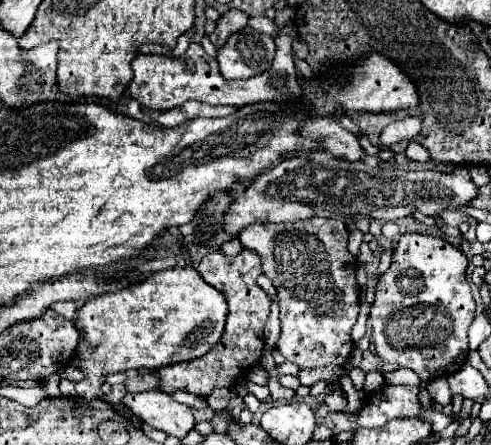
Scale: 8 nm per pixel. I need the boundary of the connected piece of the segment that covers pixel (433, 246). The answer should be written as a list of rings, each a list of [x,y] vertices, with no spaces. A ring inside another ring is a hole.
[[[404,233],[392,253],[390,269],[378,279],[376,299],[370,311],[372,321],[372,337],[378,351],[378,357],[384,363],[398,363],[400,367],[408,367],[420,375],[426,383],[432,377],[446,377],[458,367],[462,367],[468,359],[468,327],[474,319],[474,299],[470,293],[470,283],[466,279],[468,259],[466,255],[450,245],[446,239],[422,233]]]

